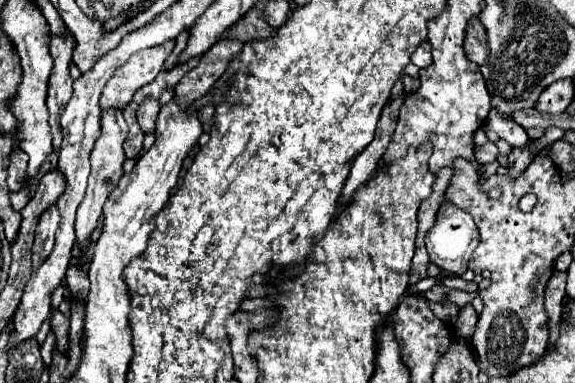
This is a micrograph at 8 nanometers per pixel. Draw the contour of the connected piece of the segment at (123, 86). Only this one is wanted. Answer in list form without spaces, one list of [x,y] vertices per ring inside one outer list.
[[[167,41],[159,47],[143,49],[131,55],[131,59],[125,65],[117,67],[113,79],[107,81],[101,95],[101,107],[125,107],[139,87],[151,83],[157,77],[157,73],[163,69],[163,61],[171,55],[173,47],[175,41]]]

